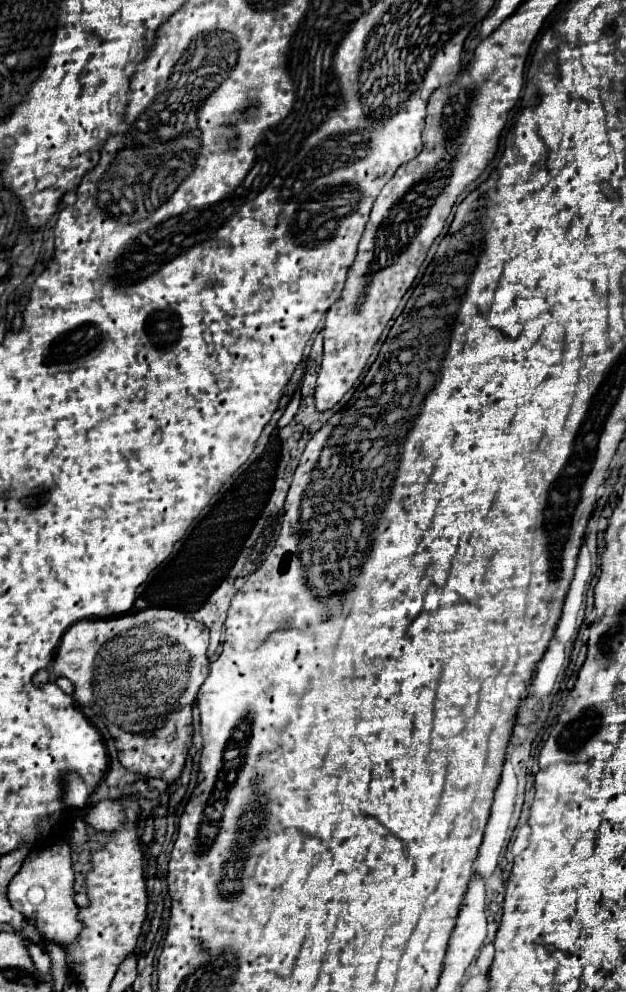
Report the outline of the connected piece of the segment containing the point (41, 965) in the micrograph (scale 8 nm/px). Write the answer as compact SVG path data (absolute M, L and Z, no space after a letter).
M31 944L29 952L31 952L31 958L33 958L33 962L35 962L35 970L37 970L39 974L49 972L49 968L51 968L51 958L49 958L49 954L43 950L43 946Z

